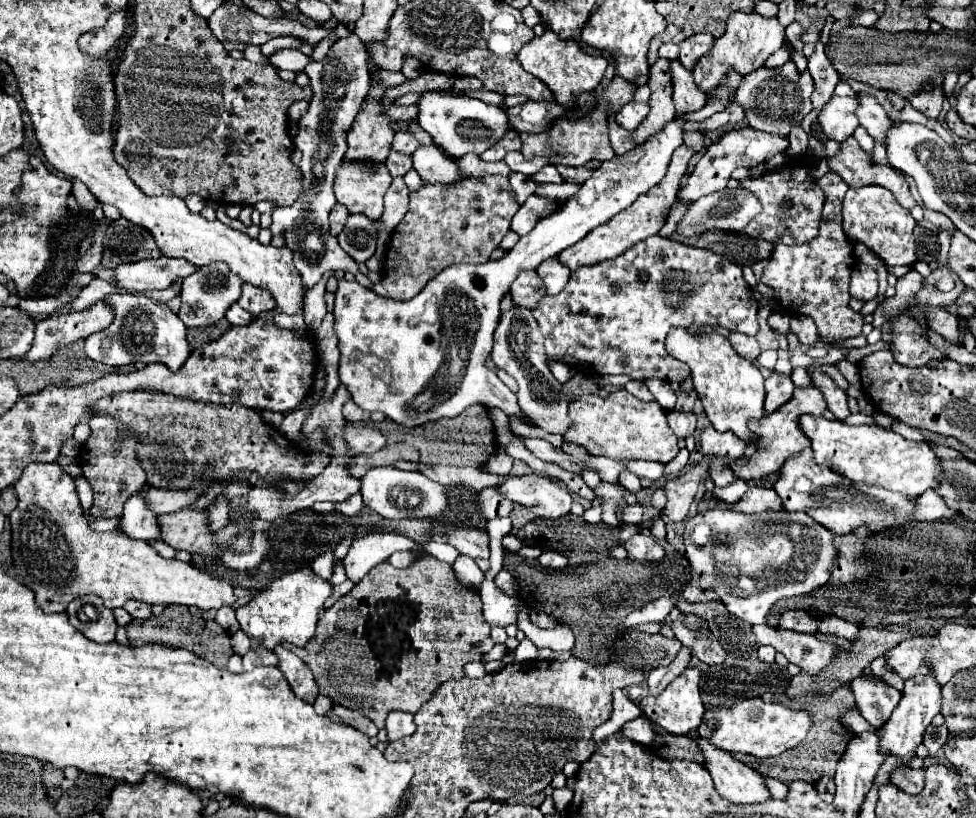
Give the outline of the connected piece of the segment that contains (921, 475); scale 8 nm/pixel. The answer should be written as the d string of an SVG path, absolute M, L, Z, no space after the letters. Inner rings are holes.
M804 413L798 417L798 421L802 433L812 443L816 463L826 463L832 471L848 475L848 479L880 485L908 497L918 497L922 491L938 487L936 477L942 473L942 467L938 465L938 457L926 441L916 443L882 427L852 427L840 421L830 421L822 415Z

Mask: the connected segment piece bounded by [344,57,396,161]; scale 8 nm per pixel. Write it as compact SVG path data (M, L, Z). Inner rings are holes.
M370 57L368 59L368 73L372 77L372 83L370 83L370 91L366 95L366 101L362 105L362 111L358 113L358 119L354 121L354 127L348 135L348 151L346 151L346 157L344 157L346 161L356 161L356 159L360 159L360 161L386 161L386 155L390 151L390 145L392 145L392 139L394 139L396 131L392 127L394 121L384 115L386 109L382 105L382 97L388 91L388 87L376 77L378 69L380 67Z

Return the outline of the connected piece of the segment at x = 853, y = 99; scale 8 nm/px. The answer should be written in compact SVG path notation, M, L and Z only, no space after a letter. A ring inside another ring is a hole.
M840 81L836 85L834 95L824 105L818 121L822 127L822 133L836 141L846 141L854 135L854 131L860 127L860 121L856 117L858 109L858 95L852 91L852 87L846 81Z

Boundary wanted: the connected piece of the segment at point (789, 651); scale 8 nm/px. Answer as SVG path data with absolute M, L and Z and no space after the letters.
M754 625L752 633L756 635L758 645L770 645L782 653L790 663L798 665L808 675L820 675L828 665L834 663L838 647L828 641L818 641L814 635L794 633L780 627Z

